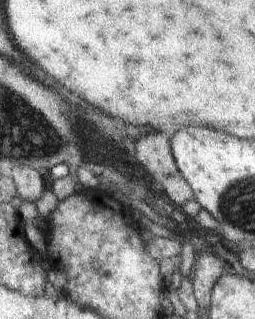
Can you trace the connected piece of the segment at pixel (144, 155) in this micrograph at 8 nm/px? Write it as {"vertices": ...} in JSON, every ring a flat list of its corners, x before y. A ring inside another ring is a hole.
{"vertices":[[160,129,141,135,135,141,135,156,150,179,181,175,171,140]]}

